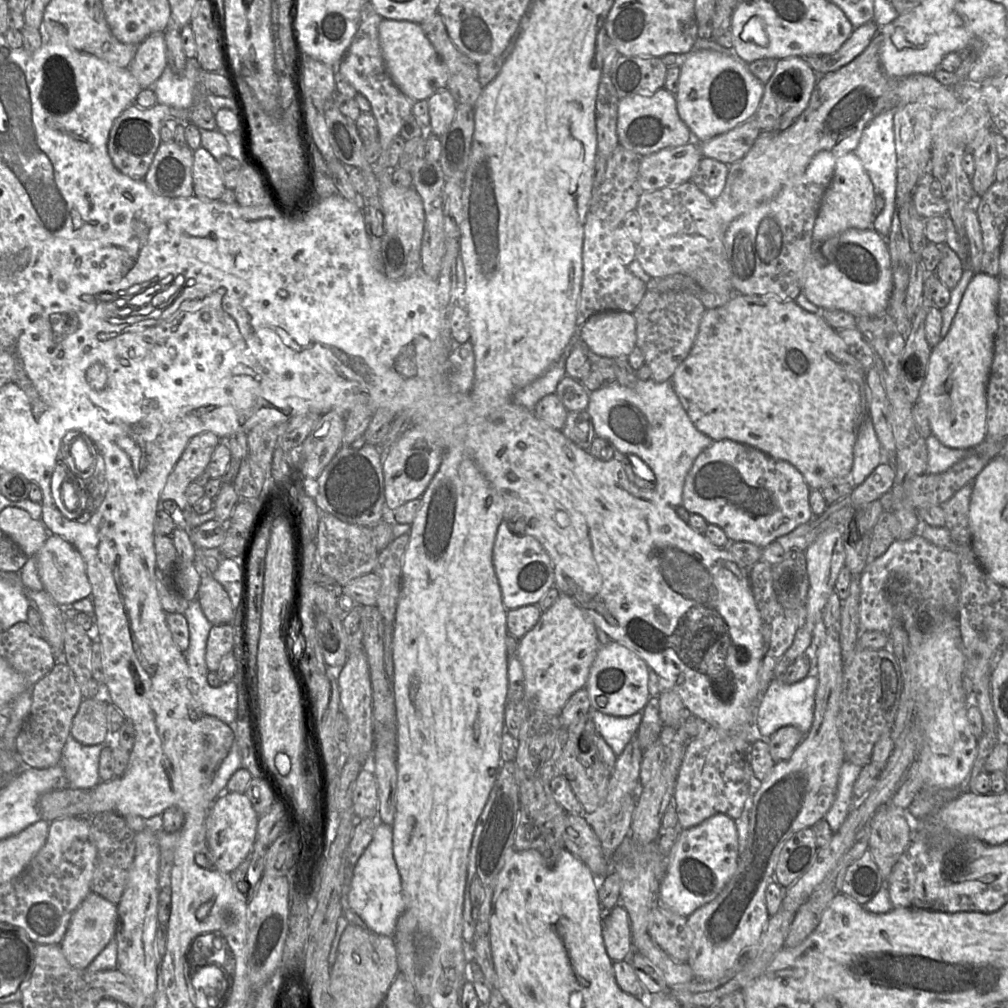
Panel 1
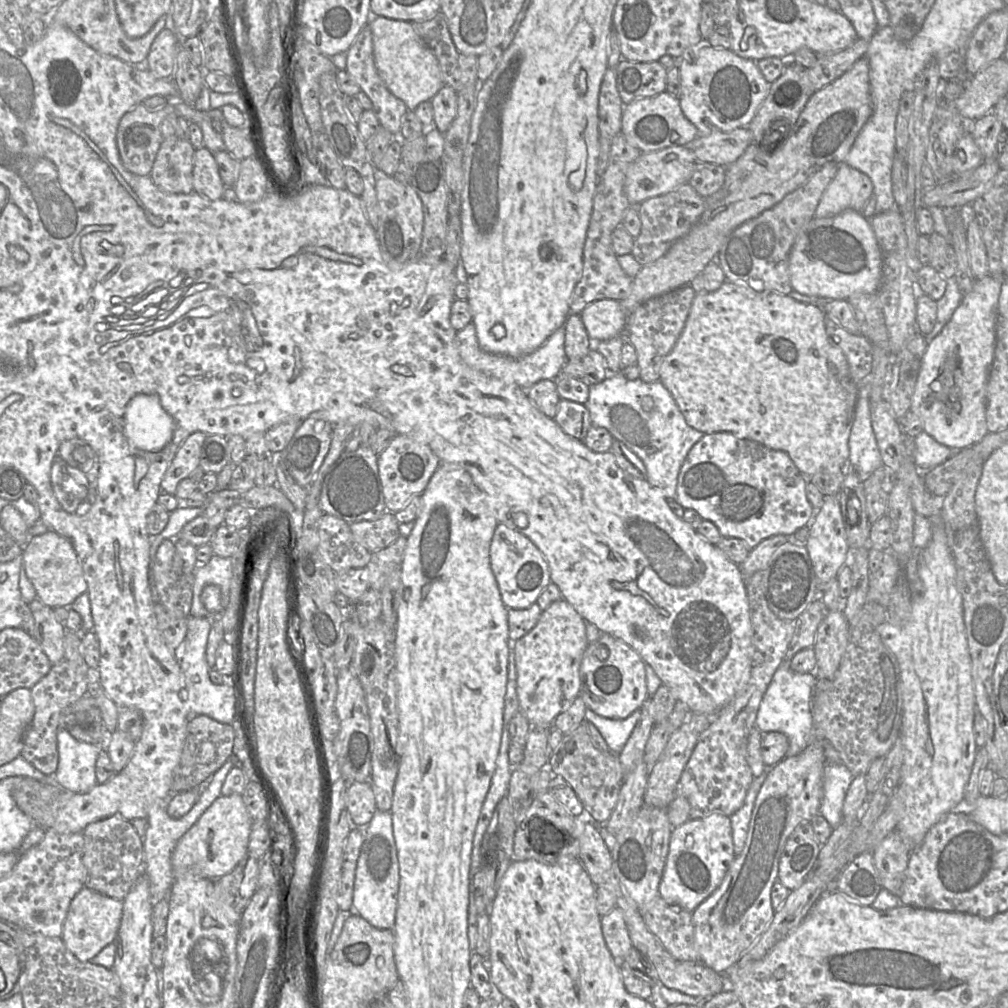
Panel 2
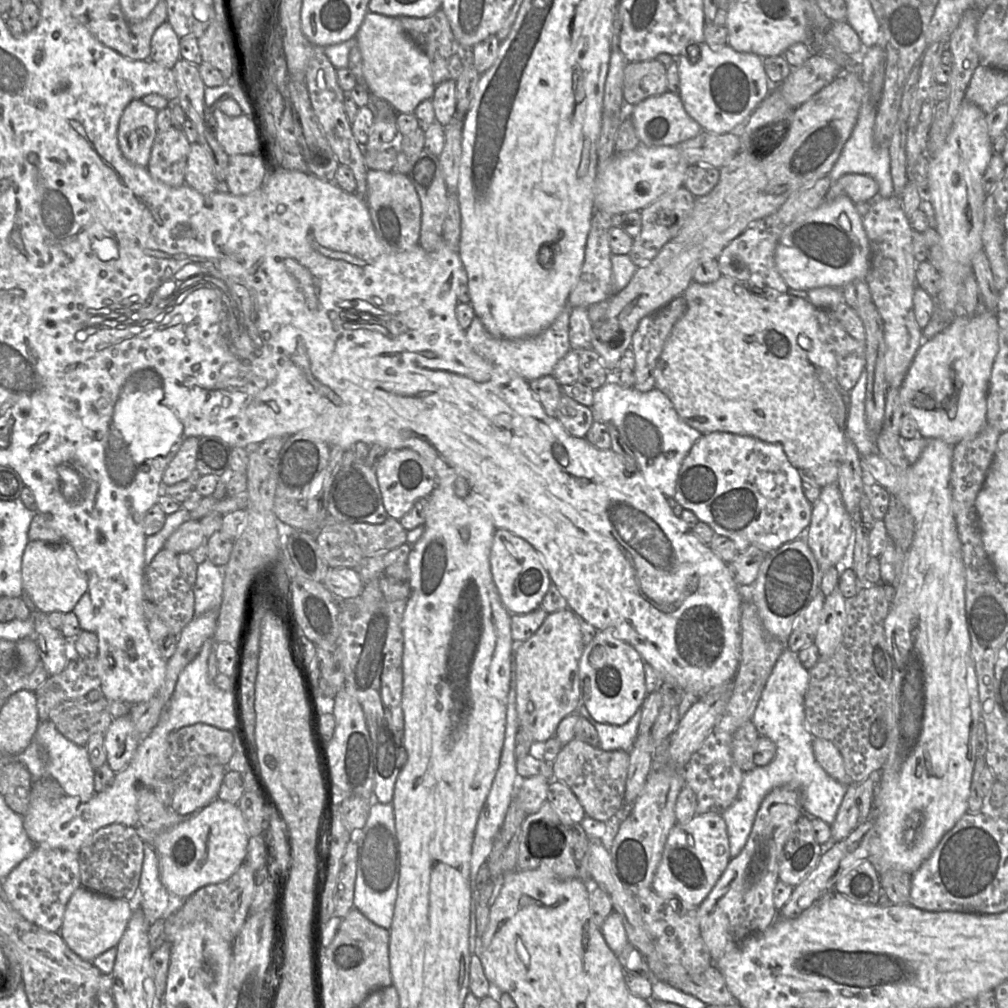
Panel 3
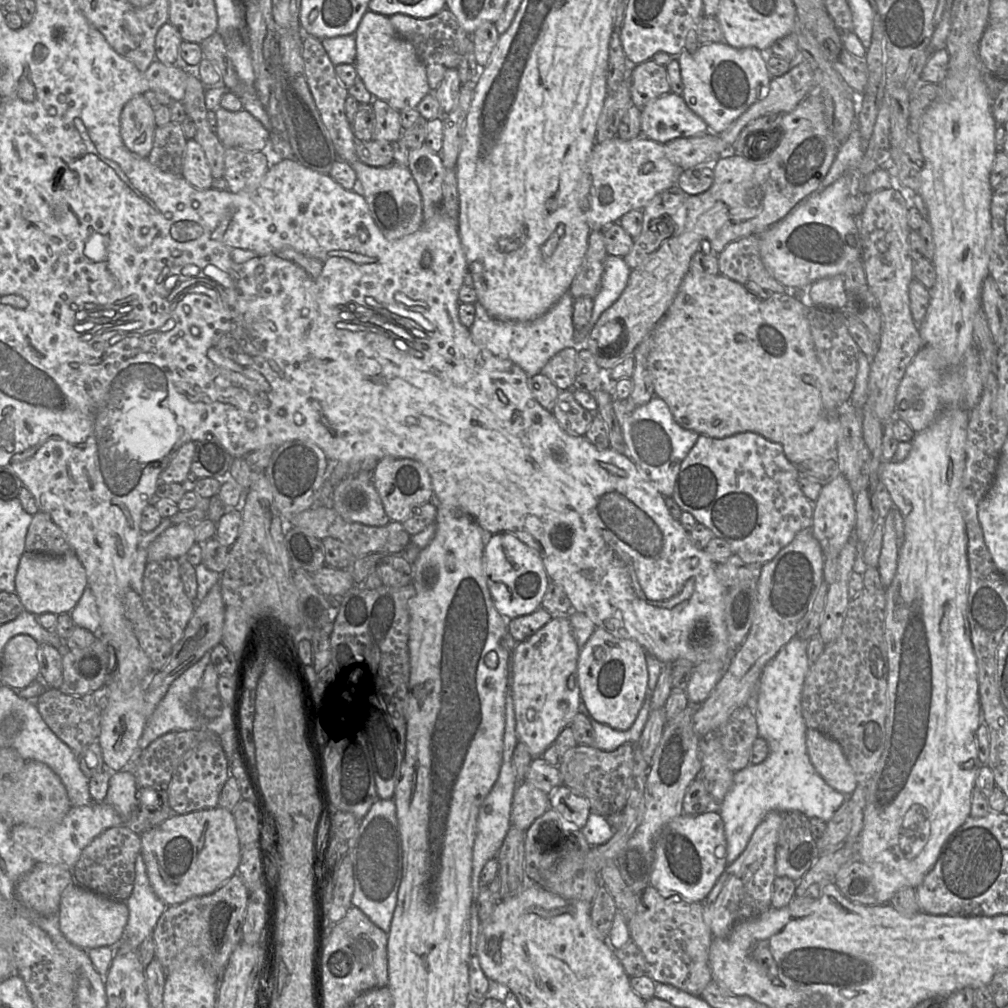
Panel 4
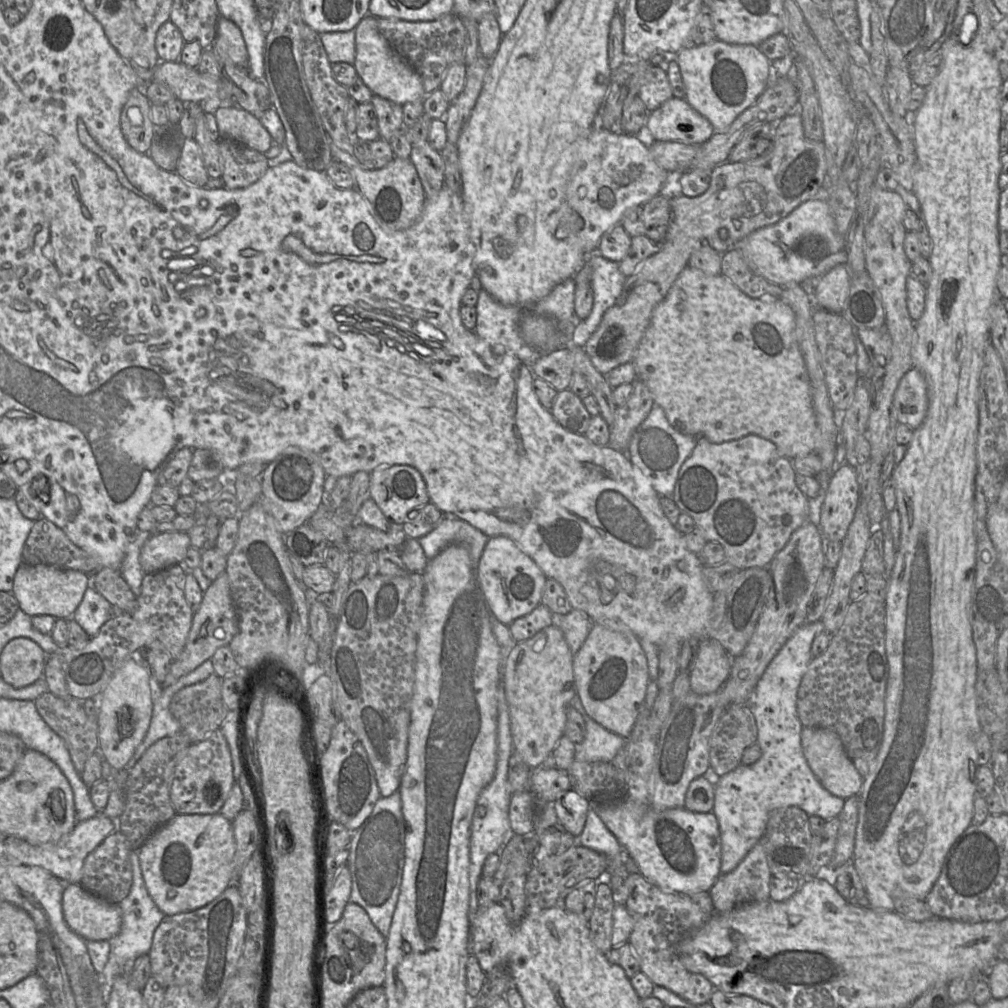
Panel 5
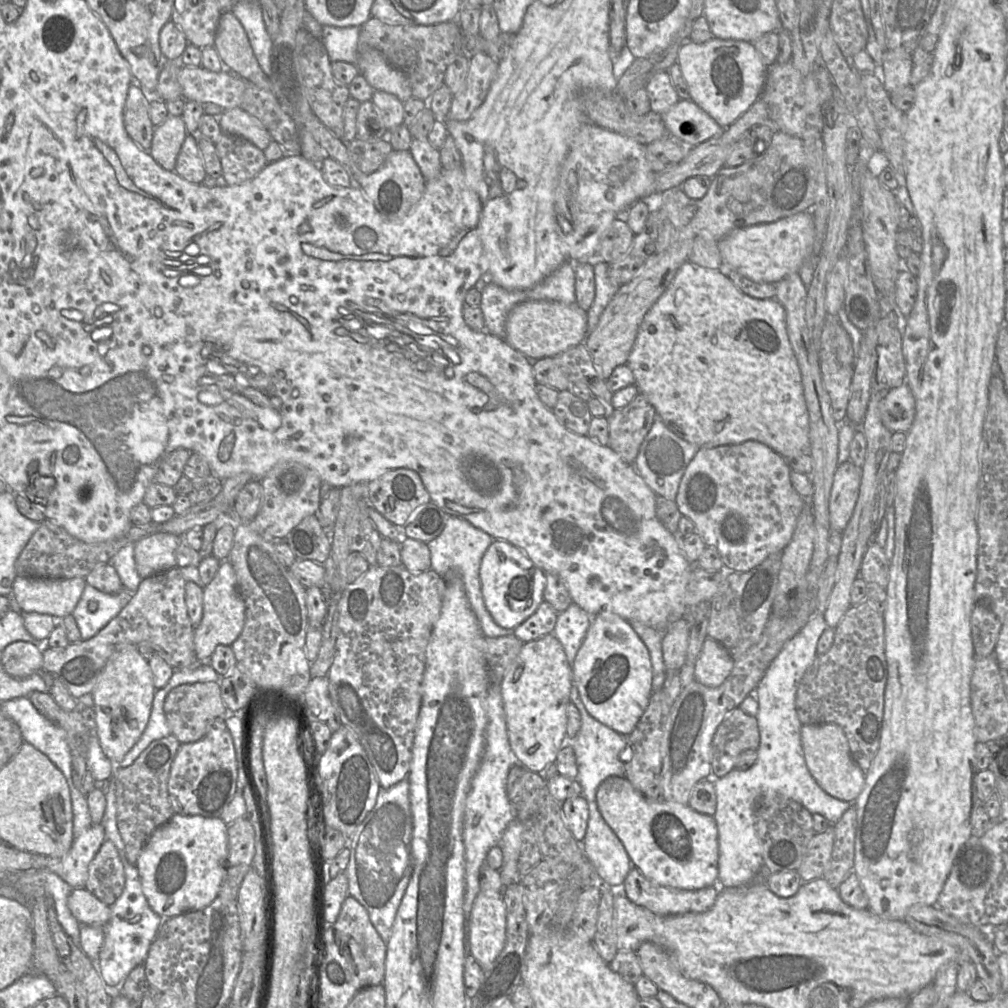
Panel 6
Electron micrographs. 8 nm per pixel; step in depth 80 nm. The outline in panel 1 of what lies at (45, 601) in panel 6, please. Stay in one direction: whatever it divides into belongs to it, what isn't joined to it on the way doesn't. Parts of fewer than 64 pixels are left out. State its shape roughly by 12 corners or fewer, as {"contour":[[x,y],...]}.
{"contour":[[49,533],[35,554],[43,589],[58,605],[91,596],[78,550]]}

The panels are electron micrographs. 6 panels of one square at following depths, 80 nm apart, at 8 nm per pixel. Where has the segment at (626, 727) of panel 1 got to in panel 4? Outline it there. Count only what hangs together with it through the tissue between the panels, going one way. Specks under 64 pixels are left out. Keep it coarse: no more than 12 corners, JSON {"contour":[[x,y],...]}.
{"contour":[[650,695],[625,731],[597,722],[582,701],[579,712],[594,729],[593,746],[611,752],[639,741],[651,712]]}

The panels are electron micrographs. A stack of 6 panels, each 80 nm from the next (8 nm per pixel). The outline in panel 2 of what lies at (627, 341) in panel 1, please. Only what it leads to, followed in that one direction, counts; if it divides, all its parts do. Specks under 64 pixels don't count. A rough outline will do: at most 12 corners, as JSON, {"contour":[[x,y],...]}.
{"contour":[[619,301],[589,304],[580,315],[593,342],[625,336]]}

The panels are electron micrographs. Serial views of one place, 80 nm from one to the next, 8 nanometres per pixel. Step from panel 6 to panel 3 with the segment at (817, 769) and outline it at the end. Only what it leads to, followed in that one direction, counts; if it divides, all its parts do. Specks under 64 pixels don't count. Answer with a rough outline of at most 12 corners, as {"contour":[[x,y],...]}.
{"contour":[[814,737],[816,761],[829,776],[846,786],[854,783],[832,742]]}

